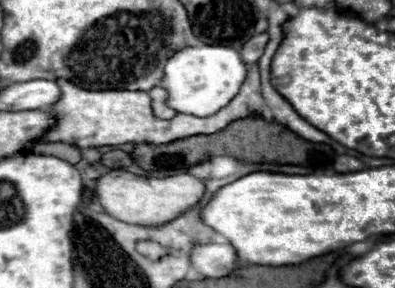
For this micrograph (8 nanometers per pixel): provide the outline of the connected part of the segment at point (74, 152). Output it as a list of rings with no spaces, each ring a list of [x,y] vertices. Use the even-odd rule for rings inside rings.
[[[38,143],[32,153],[36,155],[52,155],[52,157],[58,157],[70,165],[76,165],[82,155],[80,155],[80,149],[78,147],[72,147],[72,145],[64,145],[64,143]]]

